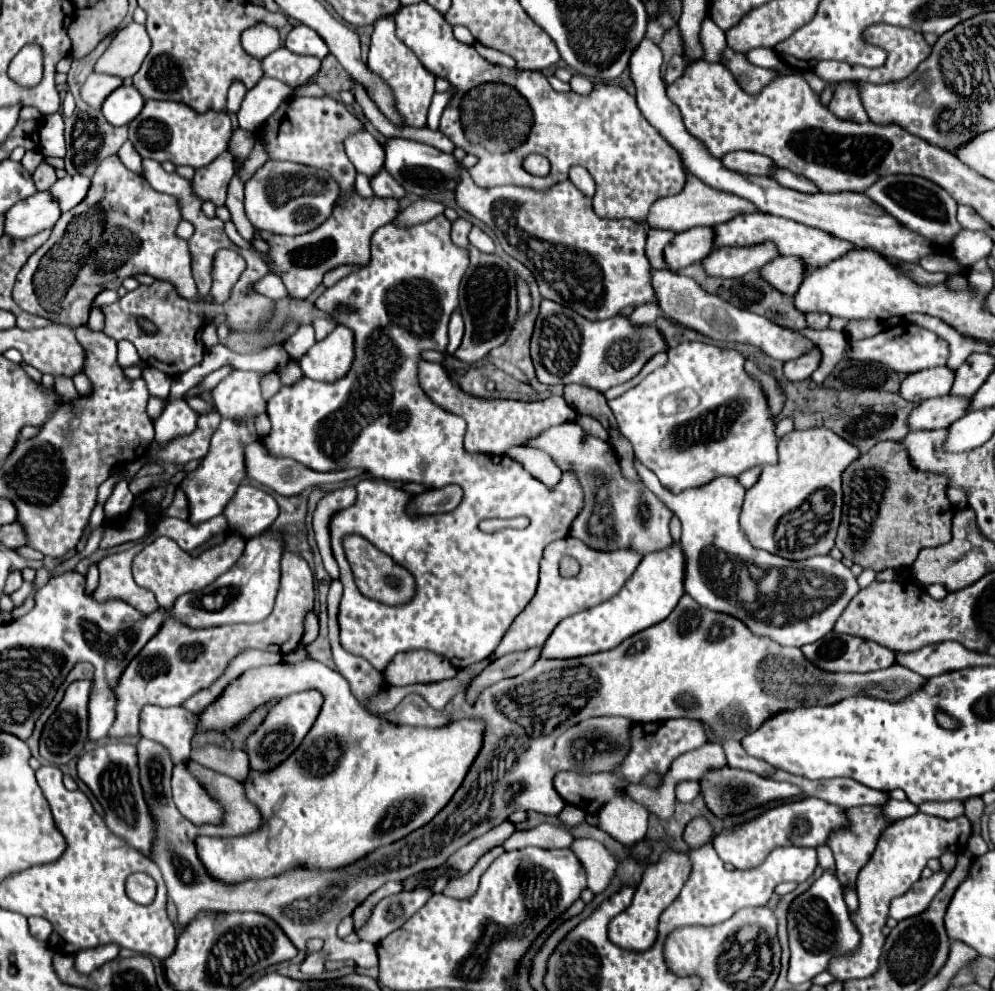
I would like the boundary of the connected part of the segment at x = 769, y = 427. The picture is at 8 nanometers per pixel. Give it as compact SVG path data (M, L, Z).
M682 342L670 348L668 362L648 374L638 386L608 402L620 432L632 442L636 460L650 468L664 488L678 494L684 488L700 488L718 476L740 476L754 466L776 464L774 420L766 410L760 384L744 372L744 356L736 350L704 342Z

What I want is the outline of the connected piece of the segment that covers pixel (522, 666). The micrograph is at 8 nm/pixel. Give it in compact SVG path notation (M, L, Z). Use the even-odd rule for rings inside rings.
M530 648L530 650L524 650L524 652L512 652L512 654L506 654L502 658L496 658L492 660L474 680L472 684L468 686L466 690L466 700L470 704L474 704L480 696L480 692L486 688L486 686L492 686L504 678L512 678L512 676L518 676L522 674L524 670L528 670L536 660L540 658L540 648Z

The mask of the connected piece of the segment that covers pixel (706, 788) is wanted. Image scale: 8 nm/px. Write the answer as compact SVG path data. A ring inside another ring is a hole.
M724 768L724 770L716 770L716 774L710 774L708 778L704 778L702 794L706 798L708 808L716 816L722 816L722 814L730 814L730 812L732 814L742 814L748 808L766 804L770 800L782 800L782 798L796 796L796 794L800 794L800 788L796 788L792 784L786 784L786 782L772 782L772 780L766 780L766 778L762 778L758 774L752 774L752 772Z

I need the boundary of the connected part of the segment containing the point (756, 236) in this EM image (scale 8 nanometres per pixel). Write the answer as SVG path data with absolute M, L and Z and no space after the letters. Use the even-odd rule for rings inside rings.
M766 212L738 214L738 216L734 216L728 222L712 226L712 230L714 230L714 246L712 246L712 250L724 248L724 246L756 246L760 242L772 240L782 256L794 256L794 258L804 262L804 266L806 266L804 276L808 276L814 268L826 266L832 260L838 260L844 254L856 250L856 246L852 242L840 240L840 238L836 238L836 236L824 232L824 230L818 230L818 228L812 228L812 226L804 226L804 224L800 224L796 220L788 220L788 218L766 214Z

